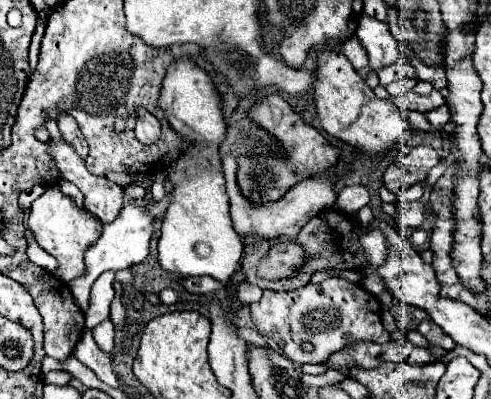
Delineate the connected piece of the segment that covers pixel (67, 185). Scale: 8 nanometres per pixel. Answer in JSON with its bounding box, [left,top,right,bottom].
[59,182,84,207]

